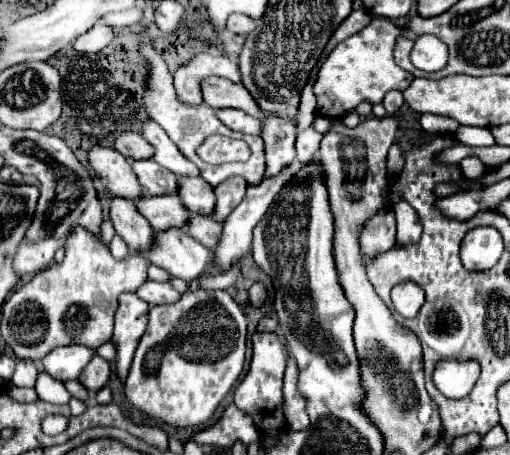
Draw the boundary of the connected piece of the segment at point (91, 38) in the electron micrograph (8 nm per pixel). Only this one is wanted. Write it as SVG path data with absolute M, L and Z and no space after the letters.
M97 24L91 30L87 30L85 34L81 34L75 42L75 50L79 52L99 52L103 50L111 40L113 40L113 28L105 26L105 24Z

